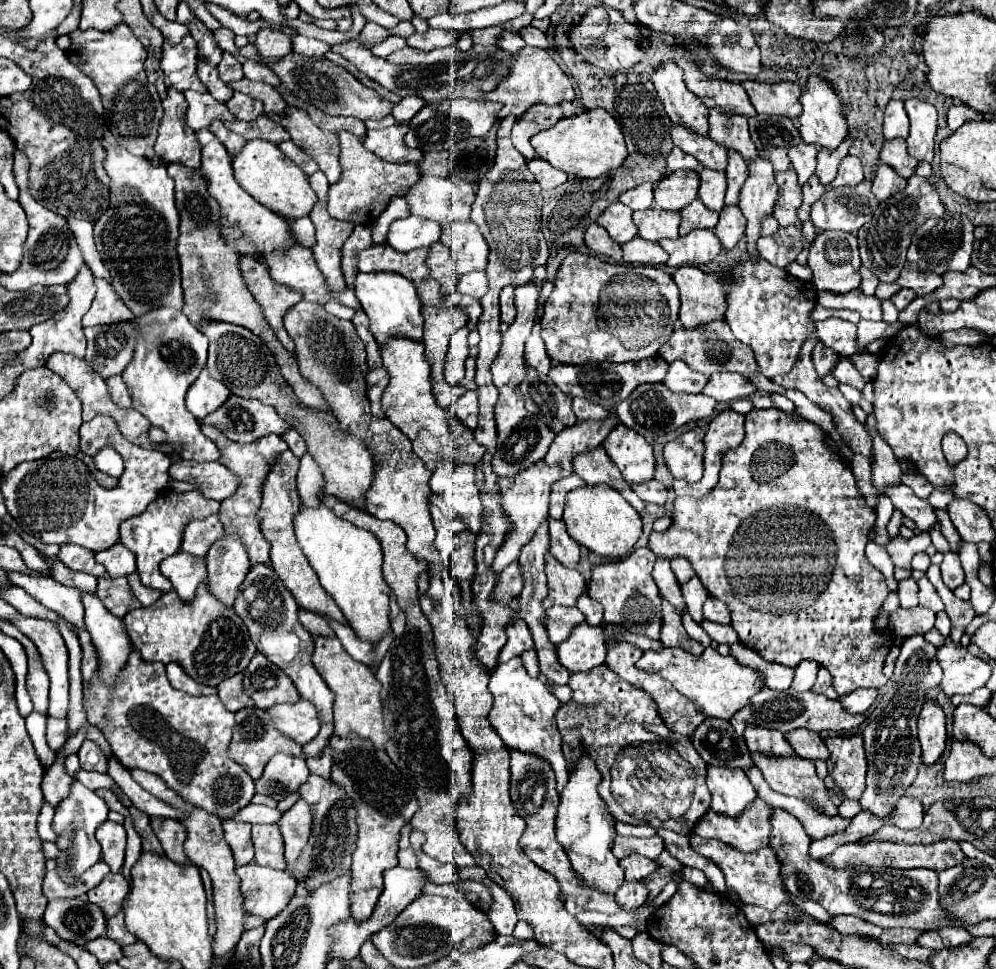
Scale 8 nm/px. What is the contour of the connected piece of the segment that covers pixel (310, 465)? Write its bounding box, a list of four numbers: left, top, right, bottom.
[297,454,323,508]

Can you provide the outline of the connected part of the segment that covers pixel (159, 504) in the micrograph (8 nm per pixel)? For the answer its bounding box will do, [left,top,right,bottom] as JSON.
[121,490,219,592]

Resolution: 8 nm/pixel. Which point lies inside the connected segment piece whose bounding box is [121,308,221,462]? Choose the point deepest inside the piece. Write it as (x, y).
(170, 352)

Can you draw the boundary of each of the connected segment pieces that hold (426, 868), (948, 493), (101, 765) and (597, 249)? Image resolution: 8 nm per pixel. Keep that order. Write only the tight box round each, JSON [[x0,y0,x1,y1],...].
[[411,830,459,884],[927,488,955,508],[79,740,107,772],[585,224,623,264]]

